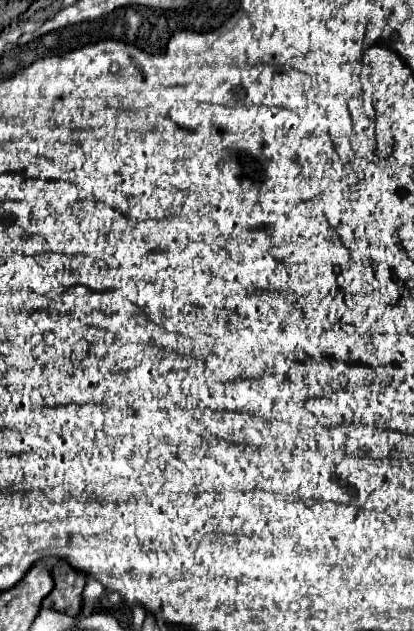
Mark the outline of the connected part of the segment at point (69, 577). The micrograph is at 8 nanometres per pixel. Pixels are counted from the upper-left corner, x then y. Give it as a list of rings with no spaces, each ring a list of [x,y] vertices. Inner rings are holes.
[[[58,561],[52,569],[54,589],[44,599],[42,607],[52,607],[66,615],[80,615],[82,609],[82,591],[86,587],[86,573],[74,569],[66,561]]]

